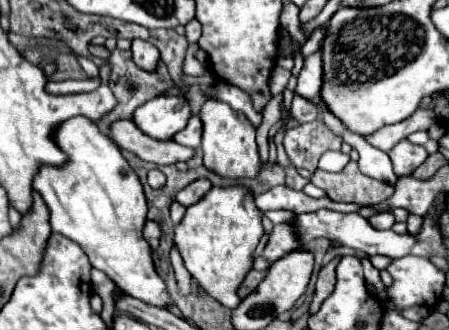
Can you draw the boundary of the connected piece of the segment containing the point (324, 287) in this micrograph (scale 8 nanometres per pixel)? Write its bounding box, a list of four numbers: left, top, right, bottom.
[309,256,339,314]

